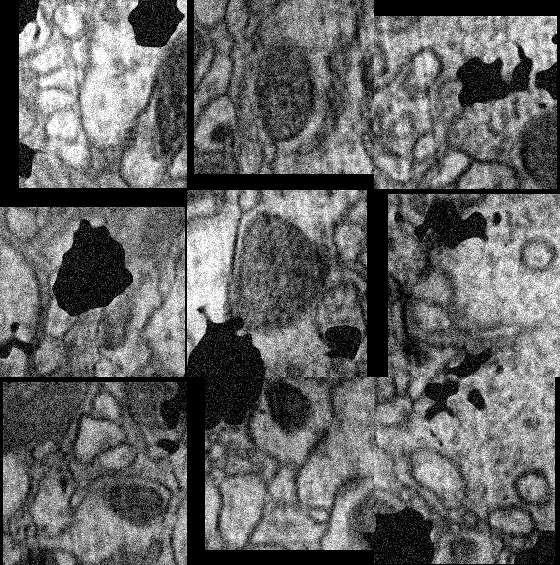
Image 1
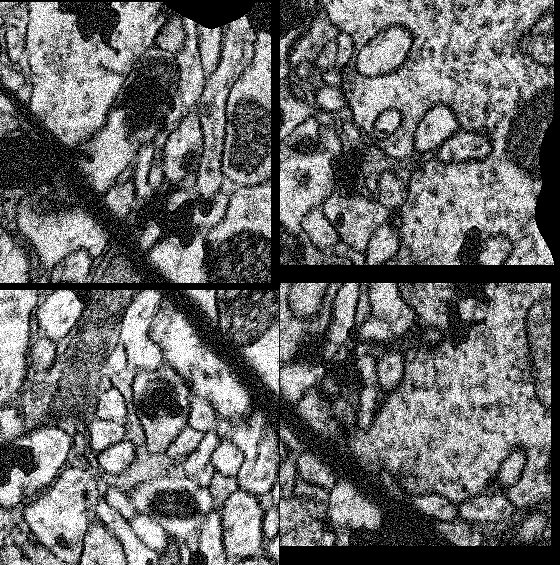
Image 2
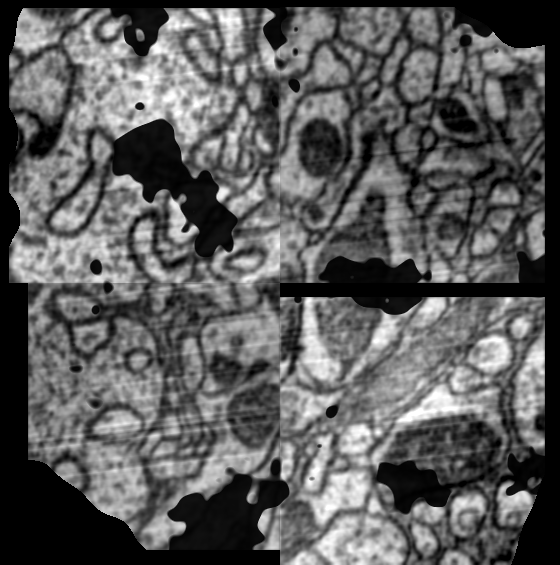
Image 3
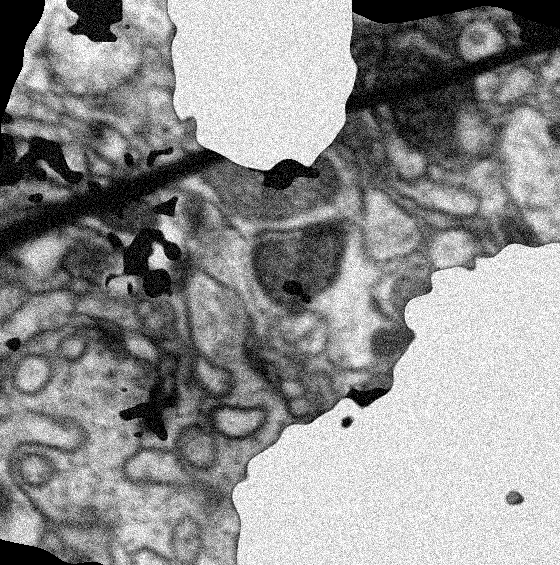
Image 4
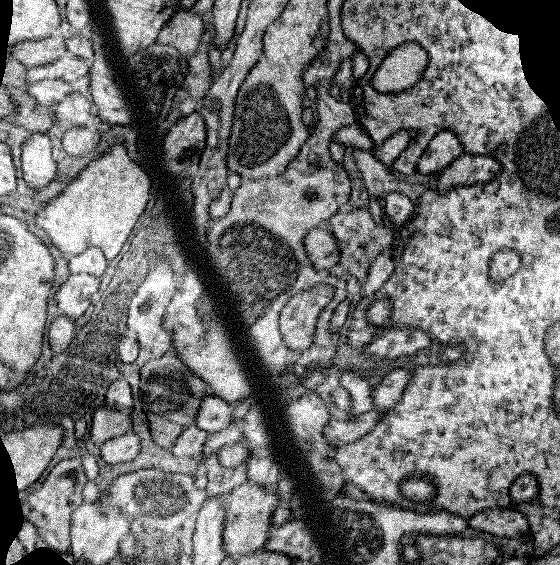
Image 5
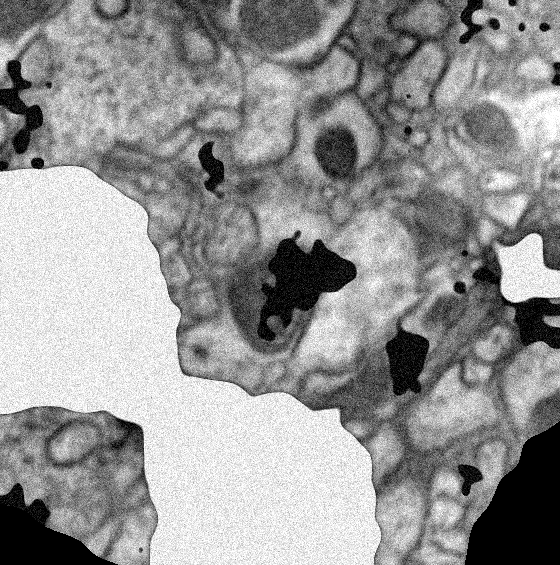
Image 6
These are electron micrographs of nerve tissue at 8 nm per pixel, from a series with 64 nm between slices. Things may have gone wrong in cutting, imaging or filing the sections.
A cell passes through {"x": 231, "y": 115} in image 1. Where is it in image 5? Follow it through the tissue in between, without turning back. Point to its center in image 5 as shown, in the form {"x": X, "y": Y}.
{"x": 184, "y": 146}

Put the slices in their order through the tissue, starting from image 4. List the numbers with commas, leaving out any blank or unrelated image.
4, 3, 2, 5, 6, 1

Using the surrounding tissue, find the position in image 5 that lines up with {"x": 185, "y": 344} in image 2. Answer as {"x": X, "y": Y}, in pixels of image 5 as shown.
{"x": 189, "y": 343}

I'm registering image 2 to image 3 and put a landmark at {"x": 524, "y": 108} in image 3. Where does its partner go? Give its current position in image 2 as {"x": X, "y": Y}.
{"x": 125, "y": 544}

